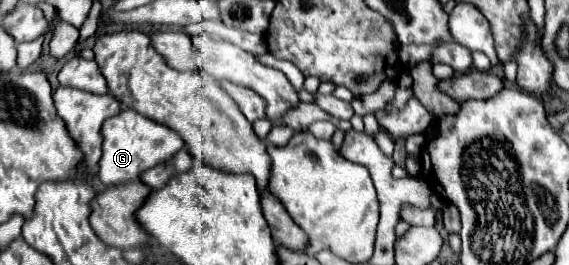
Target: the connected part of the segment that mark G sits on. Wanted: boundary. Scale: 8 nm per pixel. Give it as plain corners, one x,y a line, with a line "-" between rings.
122,108
120,114
108,118
102,126
102,158
100,158
100,170
98,178
104,186
124,184
130,180
138,180
140,172
172,158
182,146
182,138
170,130
168,126
162,126
150,118
144,118
132,108

